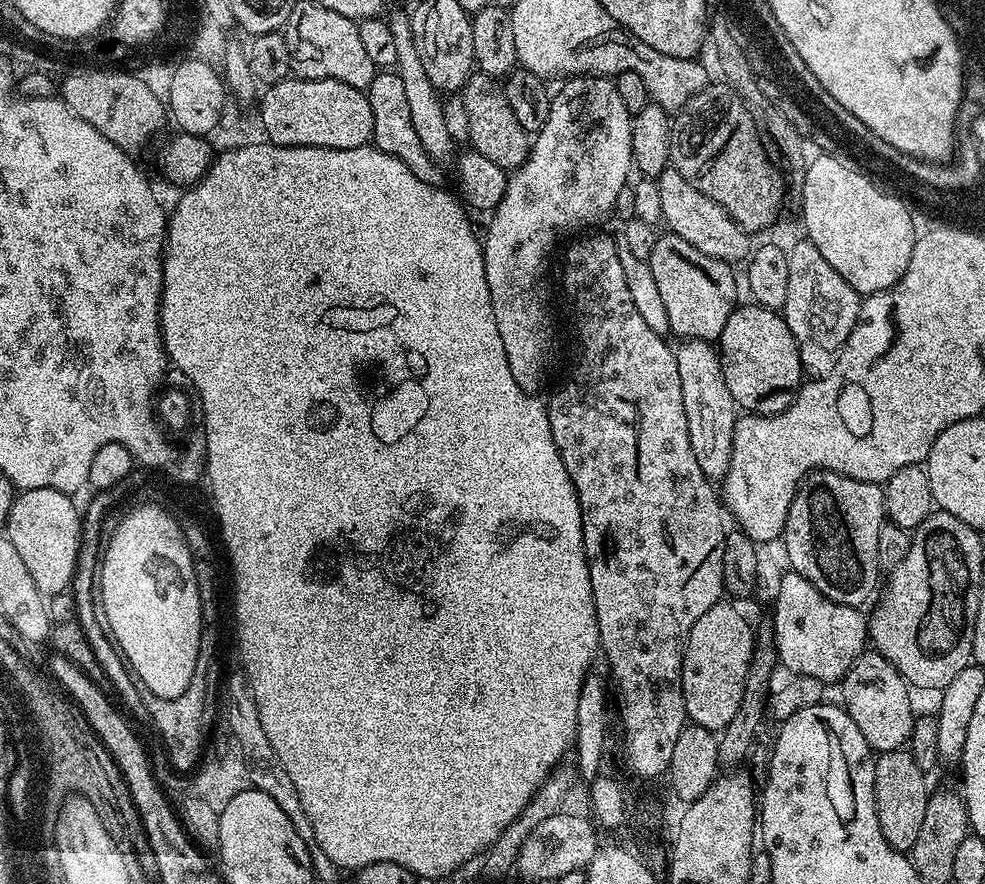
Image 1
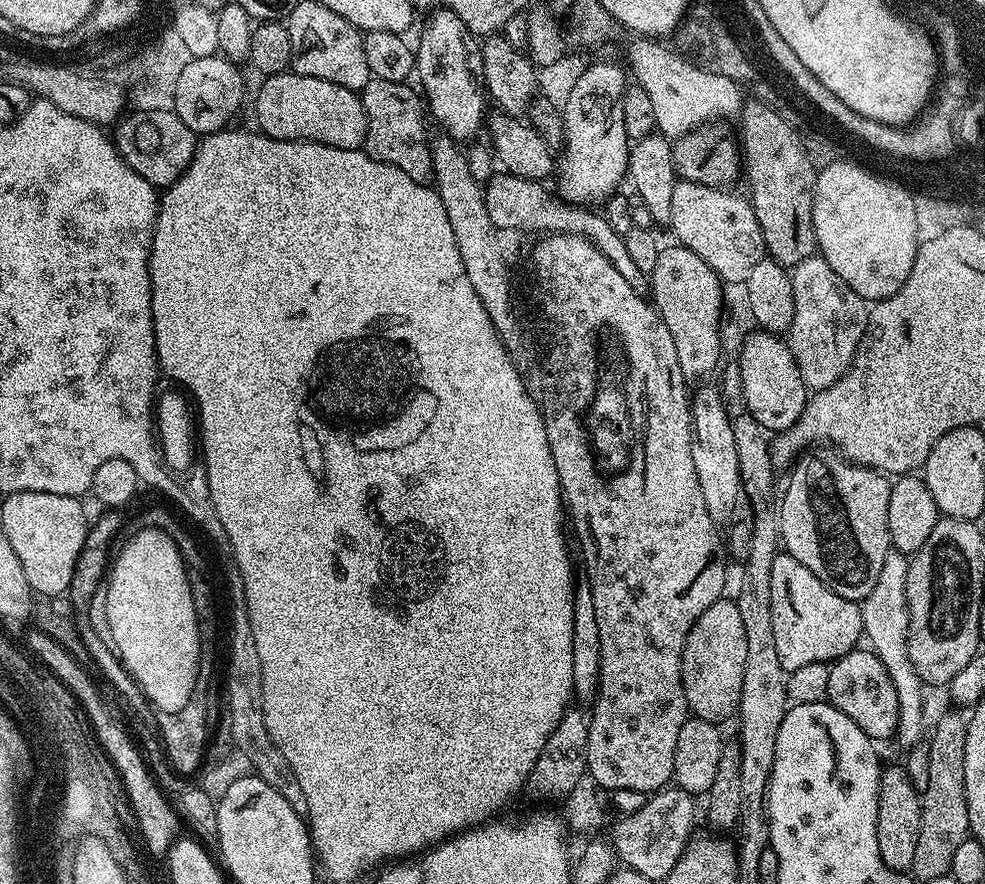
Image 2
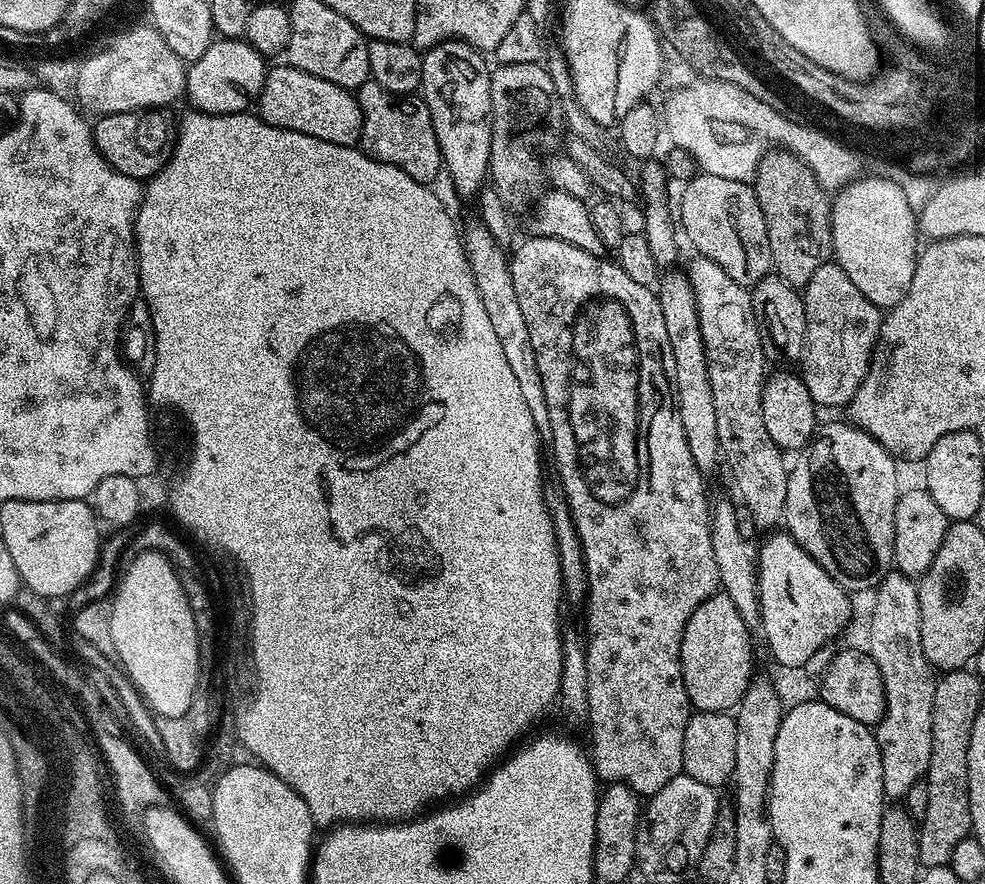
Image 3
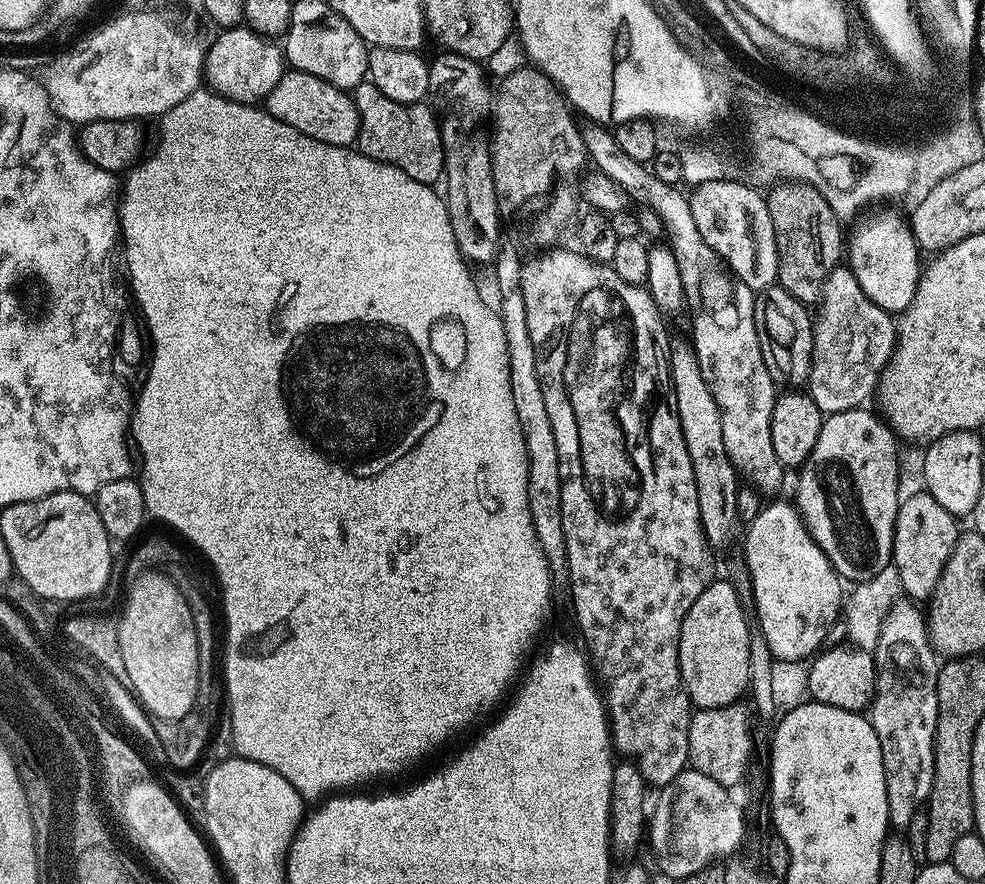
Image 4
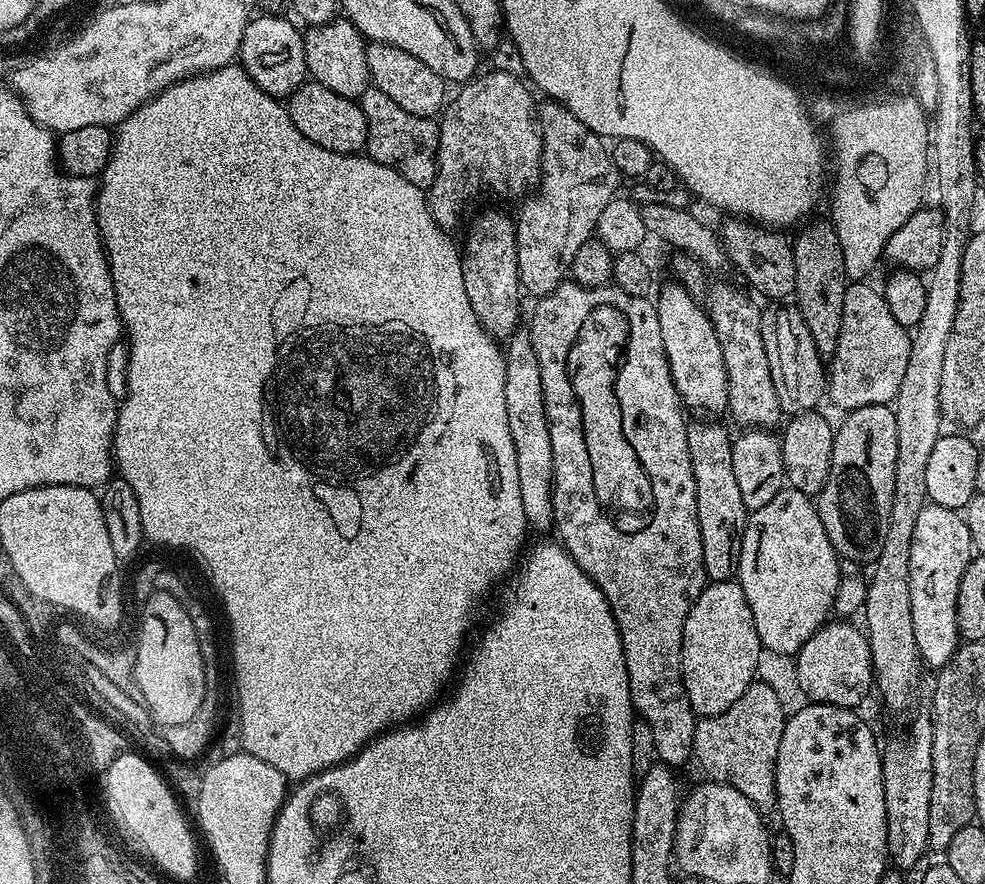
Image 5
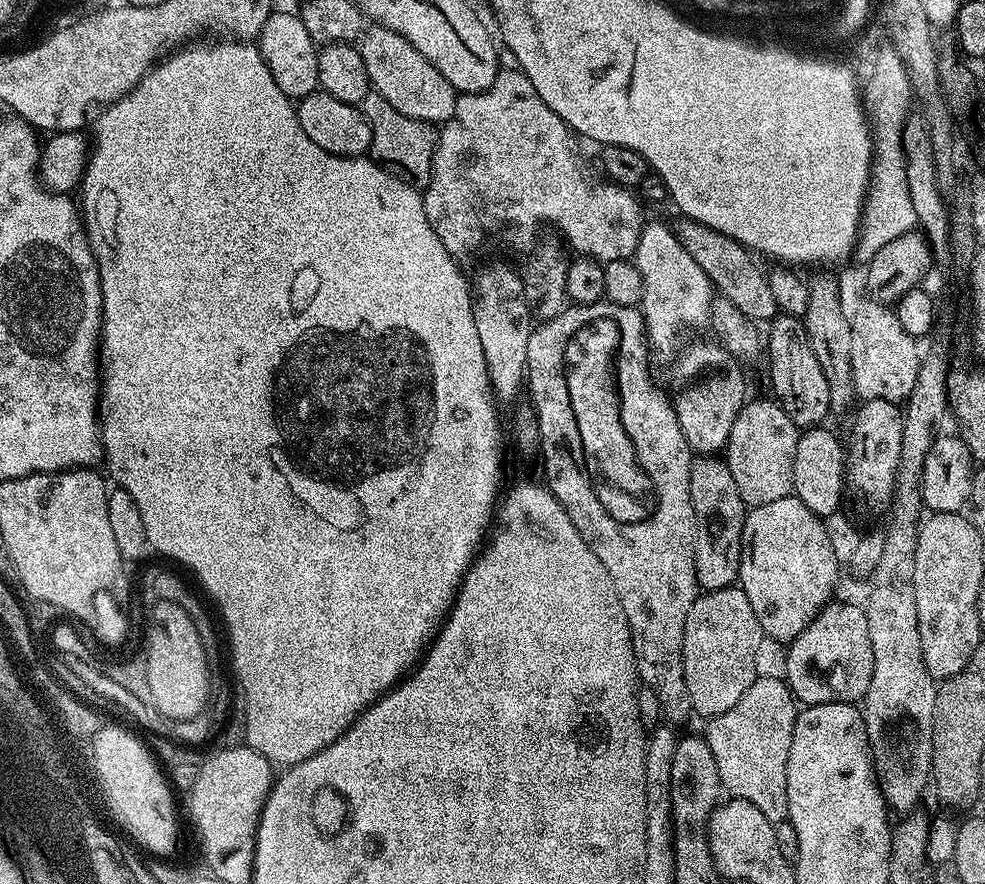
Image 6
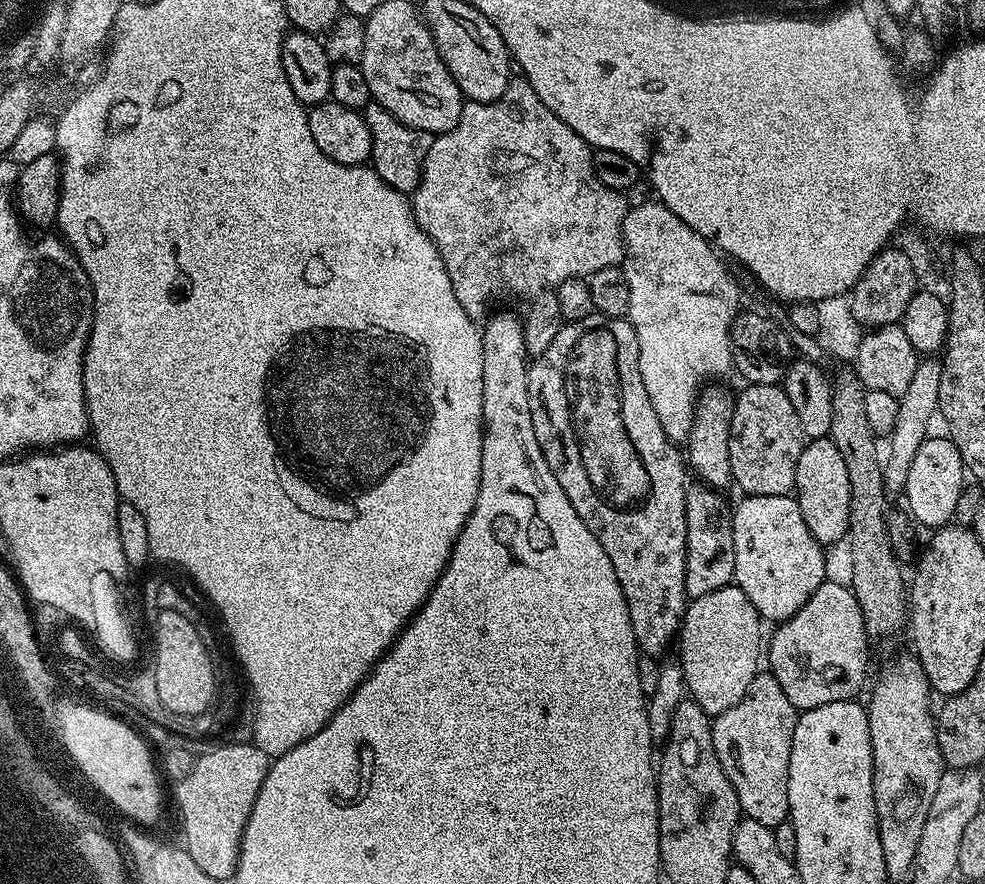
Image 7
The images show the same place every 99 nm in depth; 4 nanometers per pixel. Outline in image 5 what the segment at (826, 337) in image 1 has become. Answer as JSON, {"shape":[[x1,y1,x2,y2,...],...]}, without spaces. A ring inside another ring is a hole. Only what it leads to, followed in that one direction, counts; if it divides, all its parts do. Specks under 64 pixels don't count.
{"shape":[[852,282,845,287,840,338,826,372,827,399,832,399,843,410,869,408,875,404,891,405,902,386,902,378,906,378,906,366,910,362,912,336,909,329,904,328,898,318,894,318,894,314,890,314,890,306,884,301,883,291,876,289,875,292,870,285,868,282]]}

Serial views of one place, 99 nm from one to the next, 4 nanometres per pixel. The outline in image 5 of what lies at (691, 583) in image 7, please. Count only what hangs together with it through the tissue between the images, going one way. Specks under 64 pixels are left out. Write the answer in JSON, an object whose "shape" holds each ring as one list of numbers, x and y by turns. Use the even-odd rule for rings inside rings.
{"shape":[[688,424,688,449,694,470,698,526,702,534,704,574,709,581,730,580,740,571,740,551,744,527,750,511,742,502,738,481,734,478,732,440,720,424]]}

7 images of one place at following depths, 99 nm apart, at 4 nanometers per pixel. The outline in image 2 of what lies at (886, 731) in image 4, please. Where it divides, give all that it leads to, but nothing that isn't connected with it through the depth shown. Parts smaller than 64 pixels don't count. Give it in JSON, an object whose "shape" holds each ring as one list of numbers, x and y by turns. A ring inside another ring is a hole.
{"shape":[[889,550,882,561,882,571,878,573,878,582,874,590,866,594,860,604,863,639,868,640,867,647,882,662,888,683,894,686,898,698,898,718,894,740,904,748,912,748,924,732,924,691,926,685,914,670,908,653,908,603,906,602,906,574,910,560,903,552]]}

